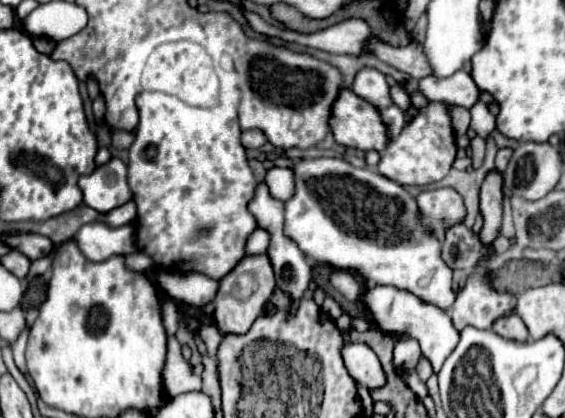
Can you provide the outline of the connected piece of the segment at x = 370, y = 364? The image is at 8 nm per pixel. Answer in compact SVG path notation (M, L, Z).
M347 344L343 348L343 360L347 372L365 388L377 390L387 384L387 374L383 372L383 366L379 364L379 356L367 346L367 344Z

